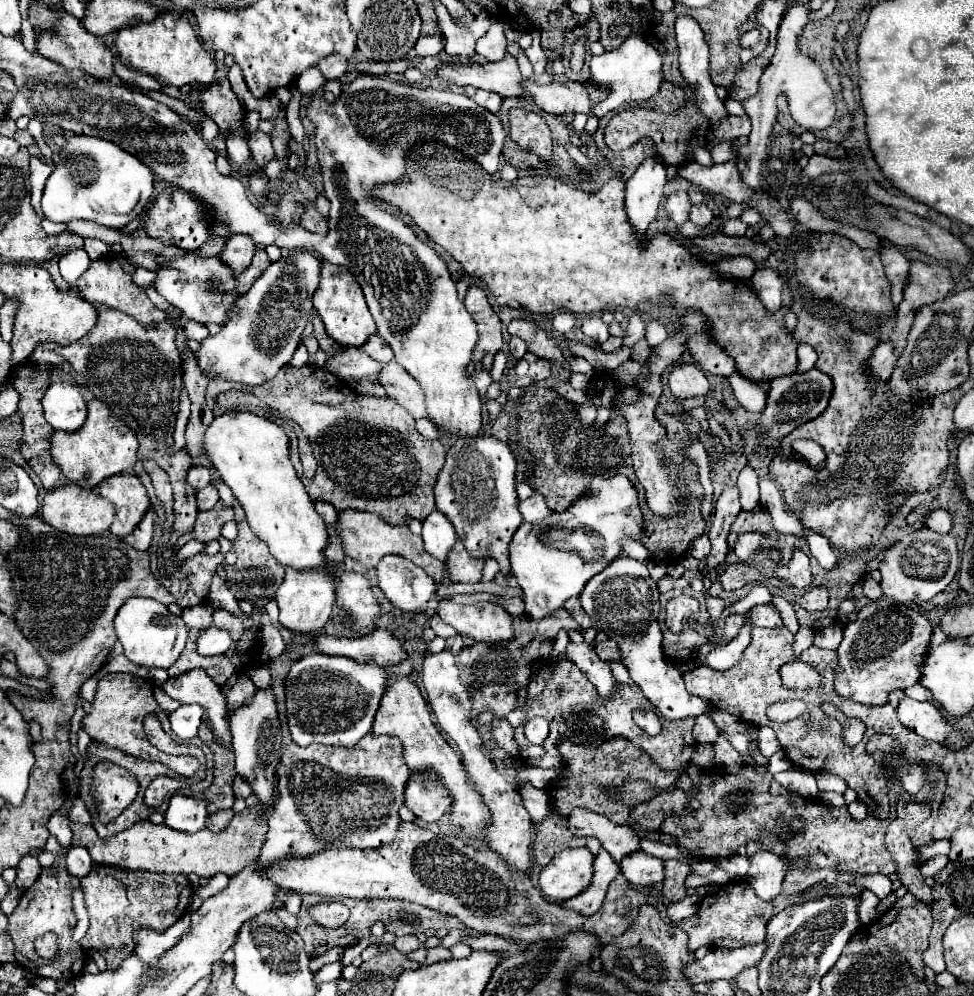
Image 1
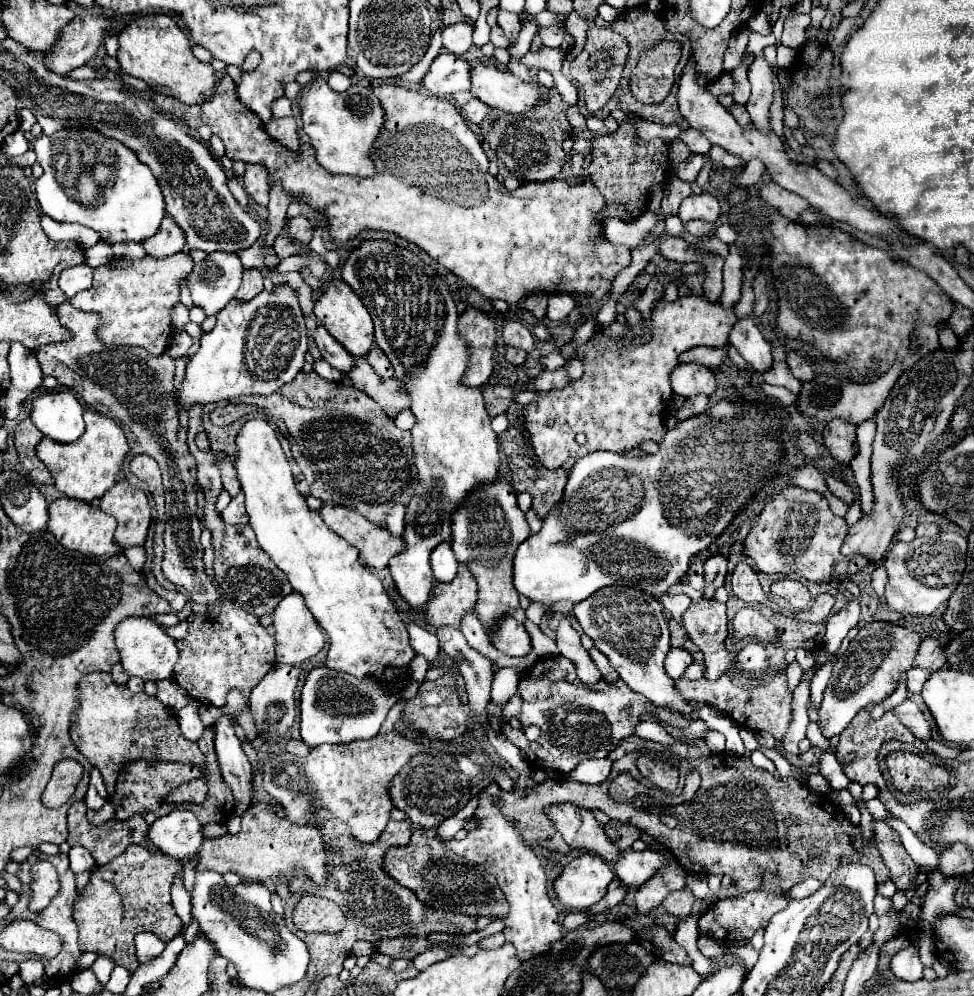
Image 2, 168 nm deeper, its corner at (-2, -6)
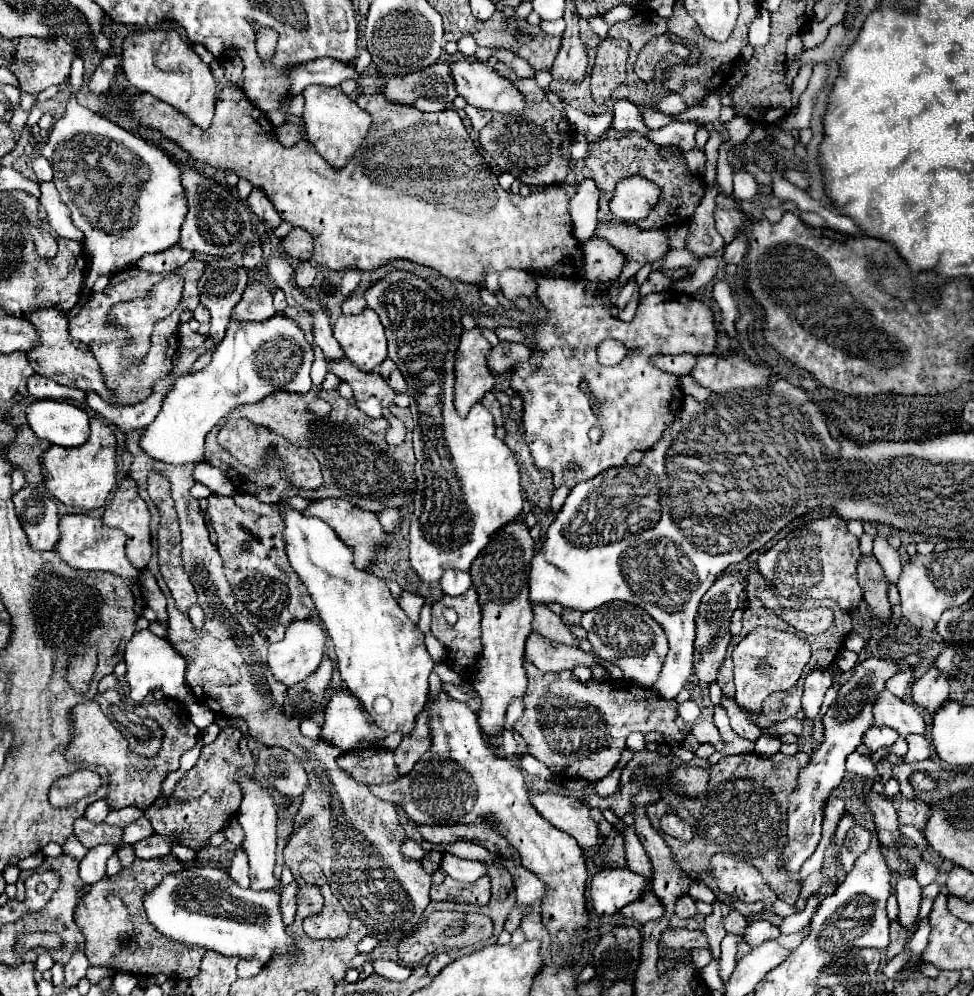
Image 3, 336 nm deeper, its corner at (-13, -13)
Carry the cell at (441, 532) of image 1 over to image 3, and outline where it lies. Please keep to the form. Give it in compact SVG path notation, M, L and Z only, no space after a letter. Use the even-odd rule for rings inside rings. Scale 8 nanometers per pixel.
M446 570L440 578L440 590L446 596L460 596L472 586L470 574L468 572L458 572L458 570Z

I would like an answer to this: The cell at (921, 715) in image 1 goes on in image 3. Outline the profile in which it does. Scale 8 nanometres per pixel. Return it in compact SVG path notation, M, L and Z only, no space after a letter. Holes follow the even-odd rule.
M882 690L874 702L874 724L894 728L902 738L910 734L924 734L926 722L922 714L912 706L906 704L902 698Z

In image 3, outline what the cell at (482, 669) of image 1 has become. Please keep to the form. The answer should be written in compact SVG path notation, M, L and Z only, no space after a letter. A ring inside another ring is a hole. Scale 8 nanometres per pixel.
M424 708L418 716L418 724L410 736L404 736L400 746L394 750L394 760L400 776L410 774L418 758L430 748L430 730L428 730L428 710Z

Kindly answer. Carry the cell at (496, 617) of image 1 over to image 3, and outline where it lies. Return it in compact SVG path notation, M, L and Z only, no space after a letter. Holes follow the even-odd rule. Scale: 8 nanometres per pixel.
M532 632L526 642L526 660L544 672L562 672L574 670L576 666L600 666L600 660L594 654L588 654L576 646L554 644L546 638Z

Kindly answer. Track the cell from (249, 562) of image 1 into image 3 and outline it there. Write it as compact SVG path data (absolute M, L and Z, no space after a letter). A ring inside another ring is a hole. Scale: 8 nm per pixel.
M212 494L208 498L208 508L206 508L208 516L210 516L210 524L214 528L214 532L218 534L218 550L220 556L224 558L224 570L226 570L226 578L232 586L234 598L236 598L236 610L256 628L264 630L264 628L272 628L272 626L290 626L296 620L308 620L314 616L314 602L310 592L306 590L306 586L302 584L302 580L298 578L298 574L294 572L294 568L288 562L286 556L286 542L284 542L284 520L278 514L278 510L274 510L268 516L258 516L250 510L242 510L240 506L236 506L234 498L226 498L226 496L216 496Z

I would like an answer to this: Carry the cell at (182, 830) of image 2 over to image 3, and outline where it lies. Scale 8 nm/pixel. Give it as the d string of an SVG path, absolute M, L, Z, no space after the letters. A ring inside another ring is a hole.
M154 834L154 836L142 838L140 842L132 844L132 848L134 848L134 856L136 858L150 860L150 858L166 856L170 852L170 846L176 844L176 842L178 840L174 840L174 838L168 838L168 836L162 836L162 834Z

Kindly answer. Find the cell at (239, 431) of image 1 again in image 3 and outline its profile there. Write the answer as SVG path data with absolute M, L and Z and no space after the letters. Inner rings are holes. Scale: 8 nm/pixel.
M298 510L280 512L286 524L286 550L292 568L298 572L300 580L306 584L308 592L314 598L320 620L326 626L328 636L336 646L336 662L340 676L362 702L366 712L372 716L374 724L386 732L400 732L404 736L412 734L418 714L428 702L428 676L432 672L432 658L424 646L424 634L418 626L404 614L394 596L390 594L386 582L364 570L356 570L352 564L352 550L338 540L334 530L318 518L308 518Z

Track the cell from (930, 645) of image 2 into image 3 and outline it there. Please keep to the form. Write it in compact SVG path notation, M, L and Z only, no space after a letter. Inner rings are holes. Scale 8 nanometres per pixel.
M930 666L930 670L912 684L910 696L918 706L922 706L930 714L934 714L948 700L946 678L938 672L938 668Z

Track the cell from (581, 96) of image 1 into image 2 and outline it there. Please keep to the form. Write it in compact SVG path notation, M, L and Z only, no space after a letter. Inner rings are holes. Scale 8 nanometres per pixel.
M475 65L471 69L471 81L473 97L507 113L525 113L537 105L545 105L541 85L523 83L495 65Z

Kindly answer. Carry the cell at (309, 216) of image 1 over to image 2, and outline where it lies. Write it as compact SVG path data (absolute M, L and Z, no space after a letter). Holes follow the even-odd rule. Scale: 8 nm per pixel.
M303 215L289 219L287 227L289 227L289 237L295 239L295 241L299 241L299 243L309 243L311 237L313 237L313 225Z

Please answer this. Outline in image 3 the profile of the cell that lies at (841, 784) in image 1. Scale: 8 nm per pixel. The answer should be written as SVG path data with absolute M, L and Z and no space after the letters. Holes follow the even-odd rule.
M904 876L898 880L896 884L896 898L900 904L900 924L910 928L916 924L916 916L918 916L918 908L920 908L920 900L922 900L922 890L918 886L918 882L910 876Z

